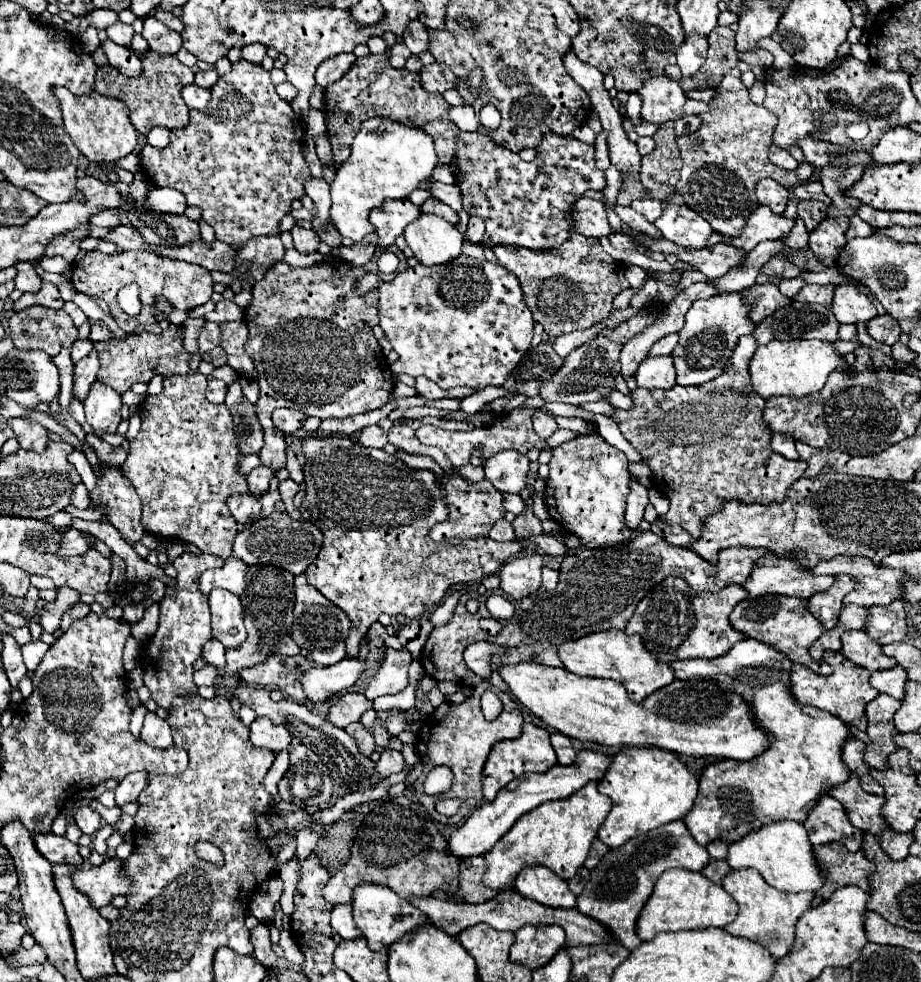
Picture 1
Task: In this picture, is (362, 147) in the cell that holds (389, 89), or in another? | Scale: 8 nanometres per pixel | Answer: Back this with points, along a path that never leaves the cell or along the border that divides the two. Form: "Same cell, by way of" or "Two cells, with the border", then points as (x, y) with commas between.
Two cells, with the border (341, 165), (351, 156), (353, 139), (359, 132), (360, 124), (363, 121), (374, 116), (383, 116), (405, 122)

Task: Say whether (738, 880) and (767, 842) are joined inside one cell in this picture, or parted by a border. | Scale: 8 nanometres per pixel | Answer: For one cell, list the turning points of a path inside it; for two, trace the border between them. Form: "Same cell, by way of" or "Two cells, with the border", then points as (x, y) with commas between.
Two cells, with the border (732, 870), (756, 869), (761, 873), (763, 879), (769, 885), (775, 887), (775, 889), (780, 889), (787, 893), (810, 891), (815, 894)

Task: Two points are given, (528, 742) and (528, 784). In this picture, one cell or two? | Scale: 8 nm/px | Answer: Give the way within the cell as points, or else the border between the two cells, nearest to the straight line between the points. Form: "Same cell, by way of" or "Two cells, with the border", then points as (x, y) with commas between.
Two cells, with the border (485, 801), (493, 802), (497, 793), (511, 781), (521, 778), (526, 774), (546, 773), (553, 765), (558, 764)

